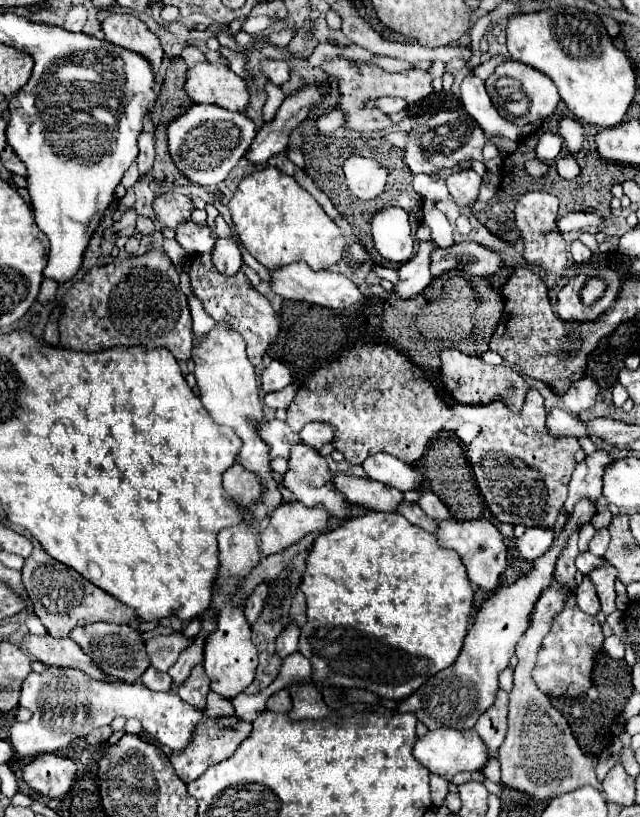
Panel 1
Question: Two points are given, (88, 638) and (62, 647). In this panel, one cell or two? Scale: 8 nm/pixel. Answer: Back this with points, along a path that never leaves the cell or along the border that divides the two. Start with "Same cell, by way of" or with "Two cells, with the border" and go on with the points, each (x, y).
Two cells, with the border (70, 637), (81, 646), (85, 654), (88, 654), (101, 667), (101, 670), (105, 671), (105, 674), (109, 674), (109, 676), (115, 677), (117, 680)

